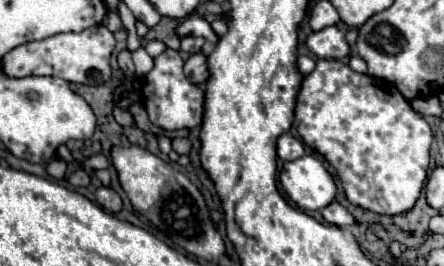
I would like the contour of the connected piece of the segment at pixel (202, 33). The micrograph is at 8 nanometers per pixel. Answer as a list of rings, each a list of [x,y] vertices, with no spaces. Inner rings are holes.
[[[191,17],[185,23],[181,23],[177,27],[177,35],[185,37],[185,35],[195,35],[195,37],[205,37],[209,43],[217,43],[219,37],[217,33],[211,29],[211,25],[203,19],[203,17]]]

